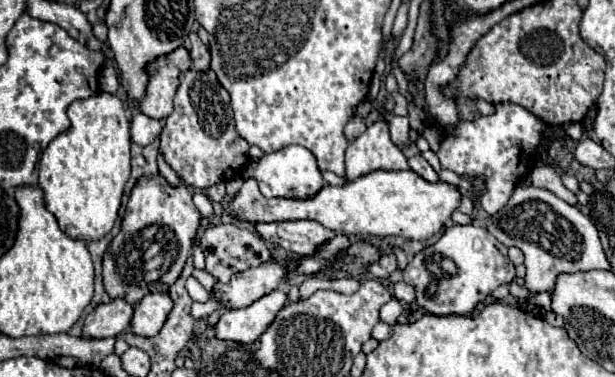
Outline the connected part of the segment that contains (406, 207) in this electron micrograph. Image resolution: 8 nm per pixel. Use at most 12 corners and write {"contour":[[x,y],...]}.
{"contour":[[370,171],[312,199],[254,179],[234,225],[314,219],[342,235],[424,241],[460,203],[448,183]]}

